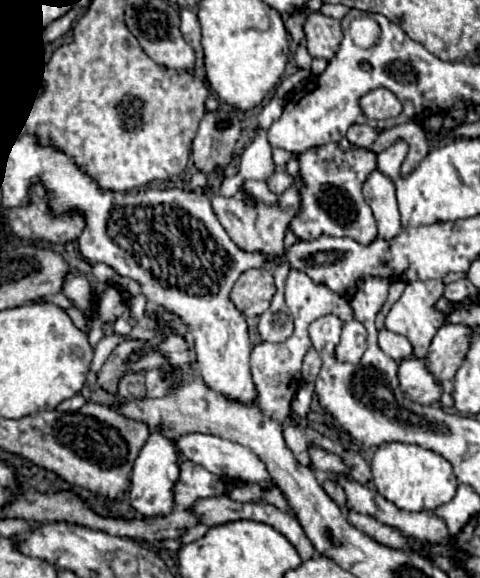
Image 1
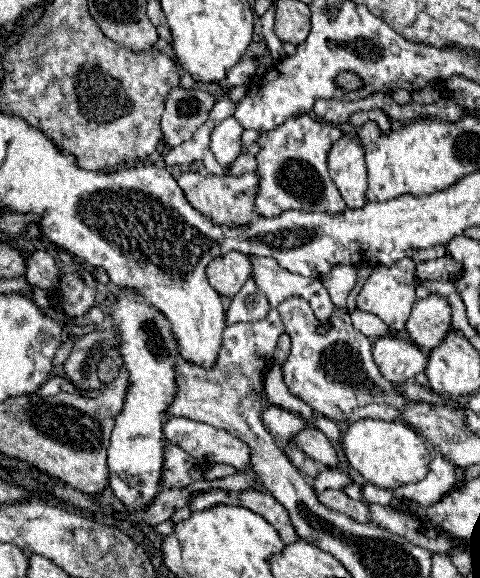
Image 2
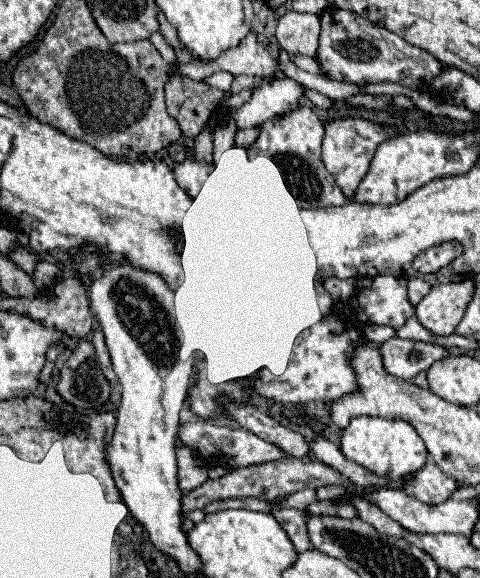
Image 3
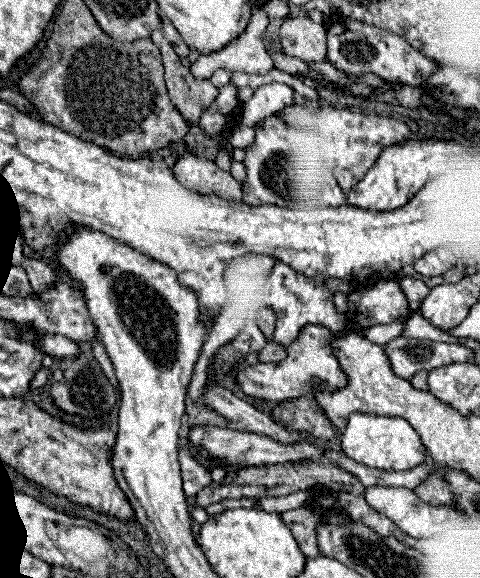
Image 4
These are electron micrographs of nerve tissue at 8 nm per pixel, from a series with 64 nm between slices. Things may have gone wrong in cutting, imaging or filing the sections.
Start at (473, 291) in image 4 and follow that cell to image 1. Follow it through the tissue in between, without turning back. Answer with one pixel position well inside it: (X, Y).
(449, 347)

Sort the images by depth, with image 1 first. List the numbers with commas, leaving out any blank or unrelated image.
1, 2, 3, 4

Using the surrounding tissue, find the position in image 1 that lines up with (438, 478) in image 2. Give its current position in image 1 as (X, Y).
(463, 502)

